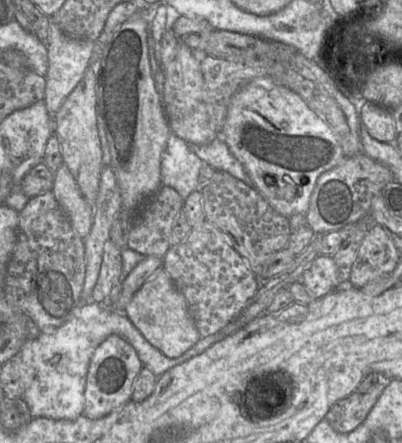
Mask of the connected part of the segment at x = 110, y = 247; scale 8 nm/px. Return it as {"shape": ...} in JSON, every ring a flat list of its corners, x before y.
{"shape":[[108,239,103,248,103,258,98,280,92,292,94,302,108,303,112,287,122,273,121,250]]}

